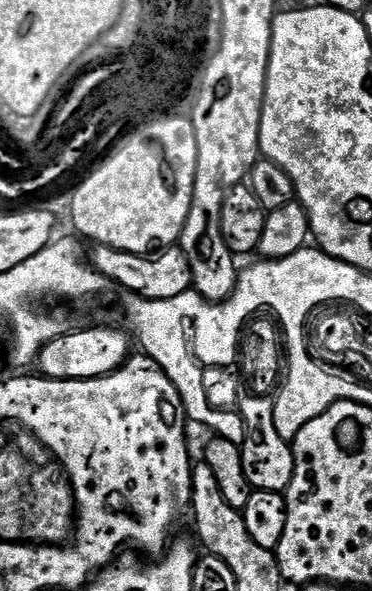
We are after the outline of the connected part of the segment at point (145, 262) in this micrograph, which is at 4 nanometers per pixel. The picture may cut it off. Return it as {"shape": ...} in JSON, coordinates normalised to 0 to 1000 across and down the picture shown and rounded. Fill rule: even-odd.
{"shape":[[[253,413],[237,426],[237,445],[269,464],[280,464],[309,482],[341,487],[341,496],[379,501],[387,508],[438,508],[476,504],[481,497],[513,492],[522,472],[516,450],[505,450],[505,437],[487,418],[438,420],[422,430],[368,433],[333,423],[293,420],[277,413]]]}

